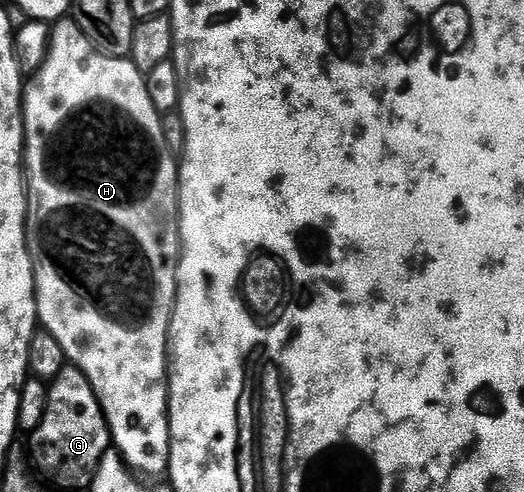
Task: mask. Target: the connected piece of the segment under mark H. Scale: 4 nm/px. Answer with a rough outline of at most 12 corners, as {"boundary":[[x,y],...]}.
{"boundary":[[75,19],[24,88],[36,314],[168,474],[180,173]]}

